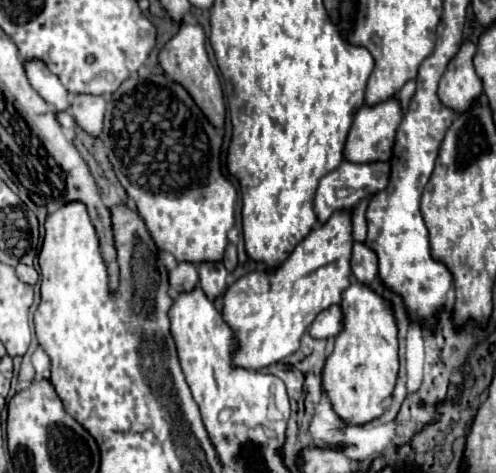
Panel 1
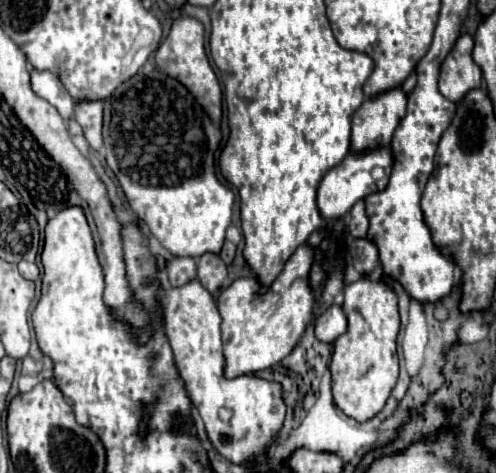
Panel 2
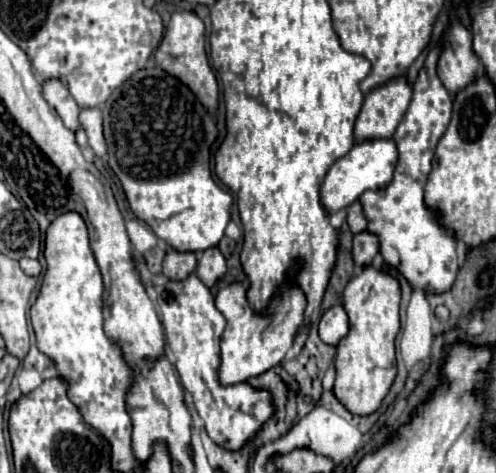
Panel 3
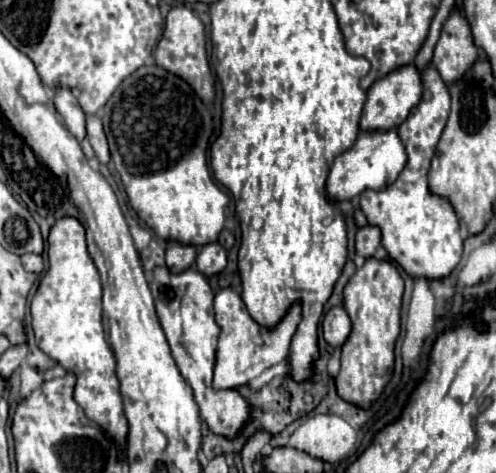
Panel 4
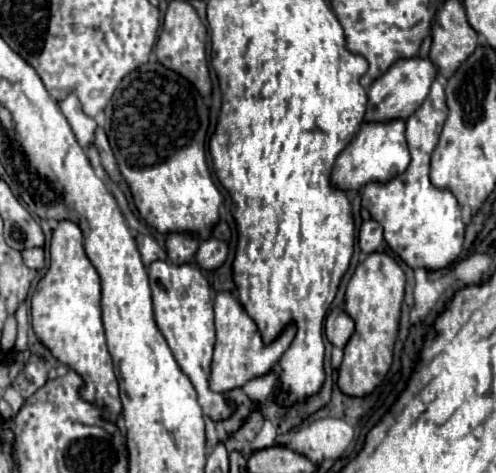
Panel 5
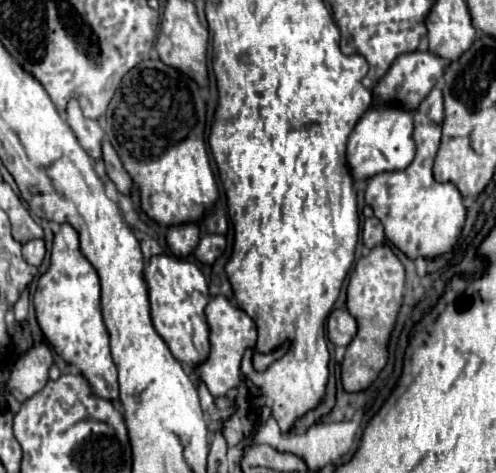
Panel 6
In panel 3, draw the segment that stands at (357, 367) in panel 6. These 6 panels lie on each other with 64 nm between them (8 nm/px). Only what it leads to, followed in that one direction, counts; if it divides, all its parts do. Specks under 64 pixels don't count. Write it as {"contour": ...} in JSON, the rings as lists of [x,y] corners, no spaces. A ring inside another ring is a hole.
{"contour":[[[364,266],[362,272],[346,284],[342,304],[350,318],[350,332],[340,340],[336,350],[334,394],[352,414],[368,416],[378,410],[396,376],[394,340],[400,330],[400,284],[390,272]]]}

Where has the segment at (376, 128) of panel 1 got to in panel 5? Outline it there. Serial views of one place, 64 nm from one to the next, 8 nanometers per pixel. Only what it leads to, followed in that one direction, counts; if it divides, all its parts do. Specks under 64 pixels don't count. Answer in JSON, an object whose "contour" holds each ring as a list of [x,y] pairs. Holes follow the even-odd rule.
{"contour":[[[402,58],[392,68],[382,74],[372,88],[368,90],[368,110],[366,110],[366,120],[394,120],[394,118],[408,118],[428,96],[432,80],[438,76],[436,64],[432,64],[430,58]]]}

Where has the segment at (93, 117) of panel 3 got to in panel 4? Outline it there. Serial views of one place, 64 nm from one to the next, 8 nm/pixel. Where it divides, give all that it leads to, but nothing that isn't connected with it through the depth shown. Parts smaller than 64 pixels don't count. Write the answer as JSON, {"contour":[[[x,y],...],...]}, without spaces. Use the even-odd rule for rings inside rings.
{"contour":[[[86,116],[86,118],[88,118],[88,140],[90,140],[98,160],[102,164],[108,164],[110,162],[110,150],[108,150],[108,142],[106,142],[106,136],[102,130],[102,122],[96,116]]]}

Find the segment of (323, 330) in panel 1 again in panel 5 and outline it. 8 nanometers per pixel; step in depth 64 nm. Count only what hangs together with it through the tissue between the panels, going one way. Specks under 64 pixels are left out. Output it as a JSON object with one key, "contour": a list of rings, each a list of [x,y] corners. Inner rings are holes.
{"contour":[[[332,308],[326,316],[324,330],[326,330],[326,338],[334,346],[344,348],[352,336],[352,332],[354,332],[354,320],[342,308]]]}

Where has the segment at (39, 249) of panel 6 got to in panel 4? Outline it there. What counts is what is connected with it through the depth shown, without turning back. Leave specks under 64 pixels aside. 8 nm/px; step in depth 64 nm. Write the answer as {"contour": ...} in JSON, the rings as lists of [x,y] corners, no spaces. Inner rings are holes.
{"contour":[[[24,254],[22,256],[22,264],[28,272],[34,272],[34,274],[40,274],[42,268],[44,268],[44,262],[42,262],[42,256],[40,254]]]}

